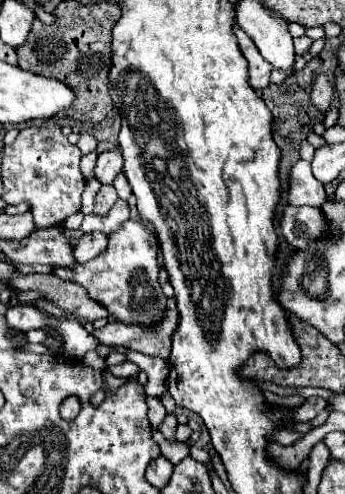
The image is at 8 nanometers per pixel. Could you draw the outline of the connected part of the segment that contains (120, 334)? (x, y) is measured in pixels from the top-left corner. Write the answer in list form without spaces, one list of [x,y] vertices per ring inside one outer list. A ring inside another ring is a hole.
[[[176,308],[168,310],[166,322],[156,326],[156,330],[140,330],[140,326],[126,326],[122,322],[112,322],[102,330],[94,330],[94,338],[106,346],[124,346],[150,356],[160,356],[168,360],[170,336],[176,330]]]

